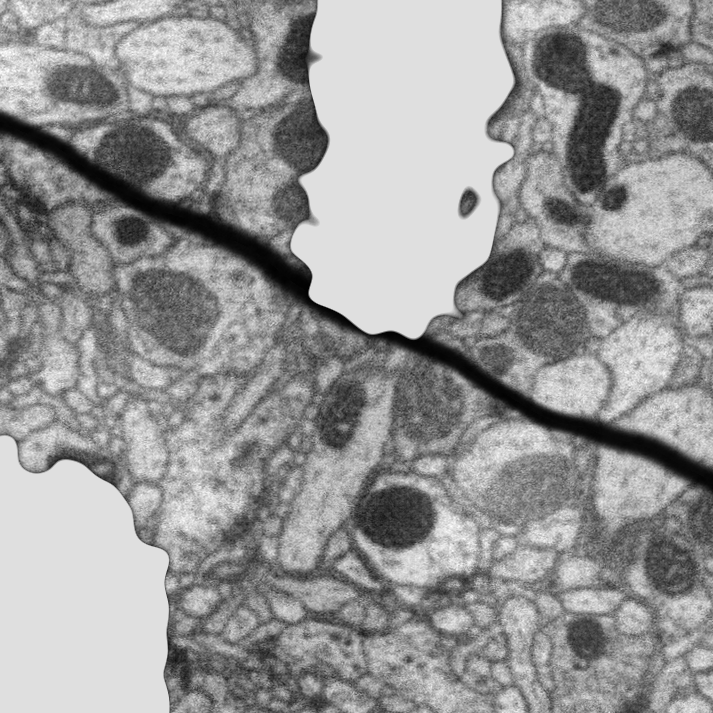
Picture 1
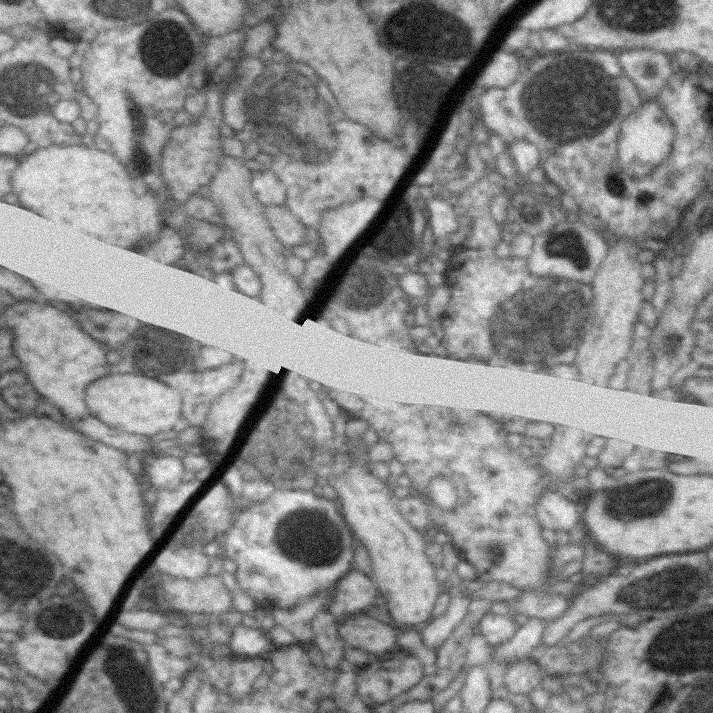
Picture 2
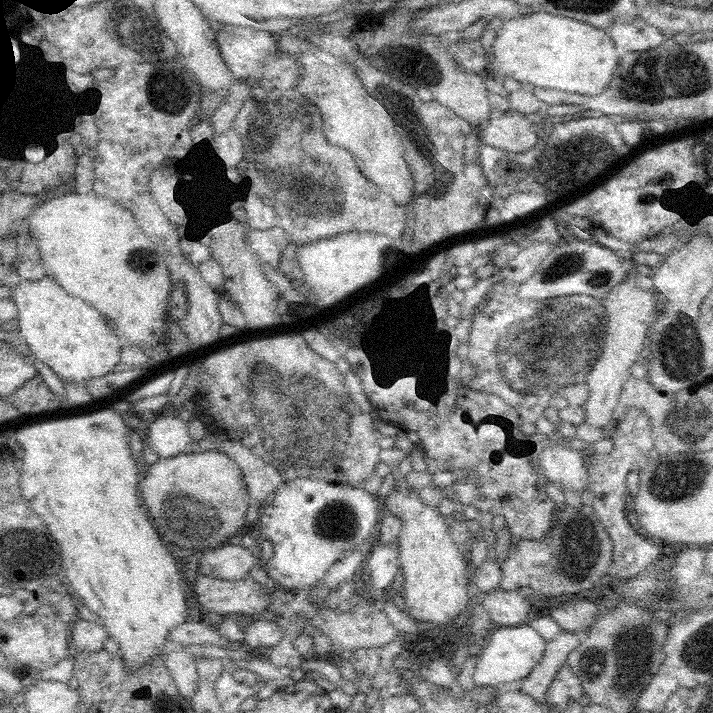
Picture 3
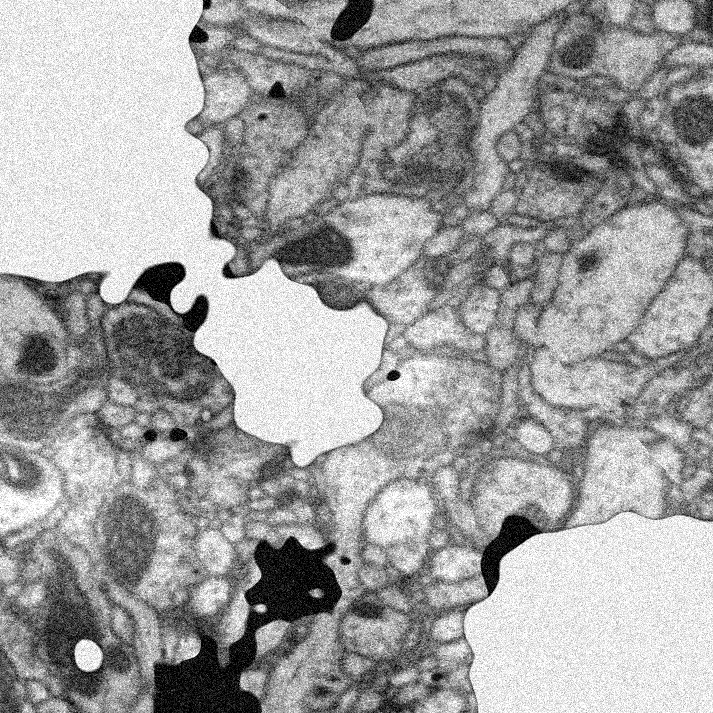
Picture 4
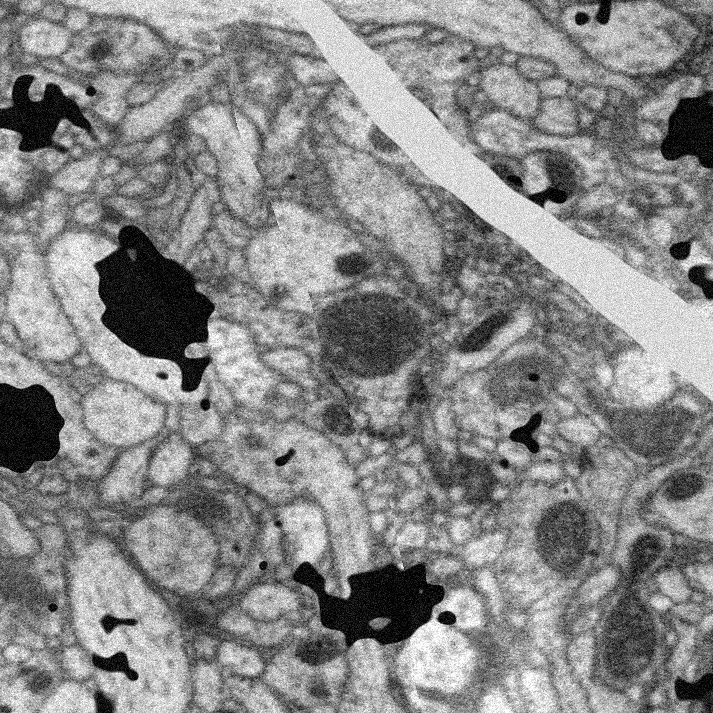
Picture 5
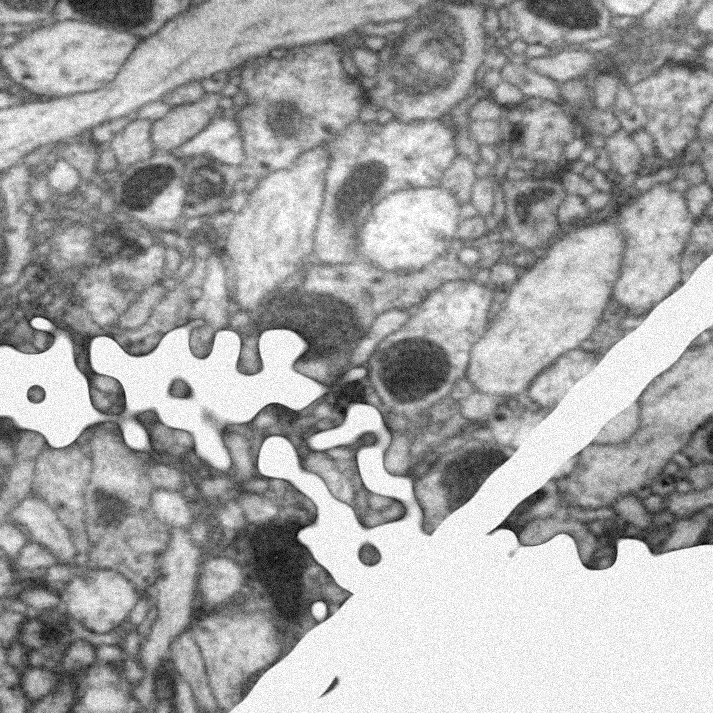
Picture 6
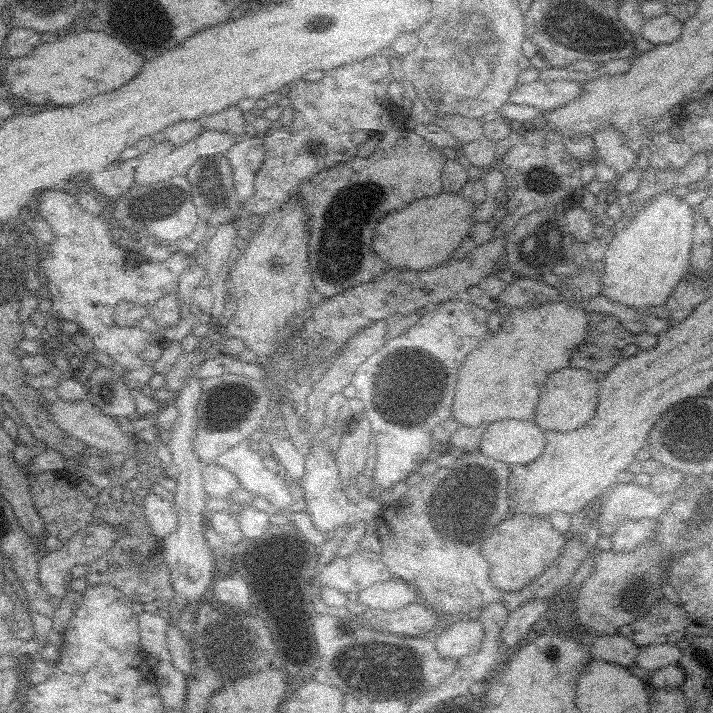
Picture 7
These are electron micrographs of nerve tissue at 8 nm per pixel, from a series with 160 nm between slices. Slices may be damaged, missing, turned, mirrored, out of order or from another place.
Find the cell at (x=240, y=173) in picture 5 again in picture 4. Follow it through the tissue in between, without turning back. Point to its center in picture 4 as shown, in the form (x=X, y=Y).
(x=516, y=89)

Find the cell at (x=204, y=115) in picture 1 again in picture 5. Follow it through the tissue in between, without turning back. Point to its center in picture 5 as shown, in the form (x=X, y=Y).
(x=558, y=117)

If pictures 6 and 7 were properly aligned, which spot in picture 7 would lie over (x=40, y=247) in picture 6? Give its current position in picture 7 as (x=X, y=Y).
(x=49, y=271)

